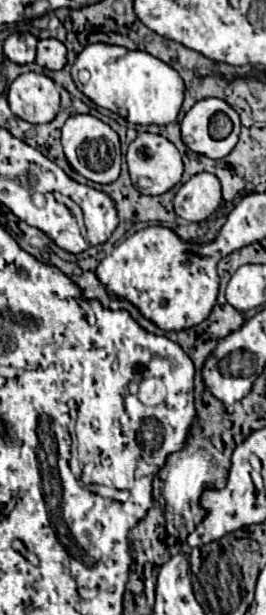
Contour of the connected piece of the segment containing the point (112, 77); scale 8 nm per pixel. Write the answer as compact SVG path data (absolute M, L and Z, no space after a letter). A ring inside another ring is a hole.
M108 44L86 46L78 54L72 66L72 78L78 90L84 96L88 96L96 106L112 110L122 118L126 118L128 122L142 126L150 126L150 124L166 126L174 122L178 118L184 100L184 82L172 66L150 56L148 52L140 52L140 50L132 52L122 46L108 46ZM80 70L90 72L88 84L78 82Z

